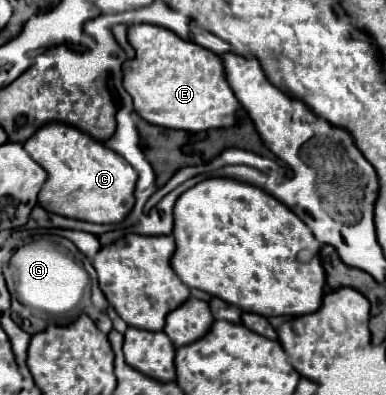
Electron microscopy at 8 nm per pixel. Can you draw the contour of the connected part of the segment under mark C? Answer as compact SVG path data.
M46 123L26 143L28 155L44 167L48 179L38 195L40 207L50 213L90 223L120 223L134 207L136 171L104 143L64 123Z

